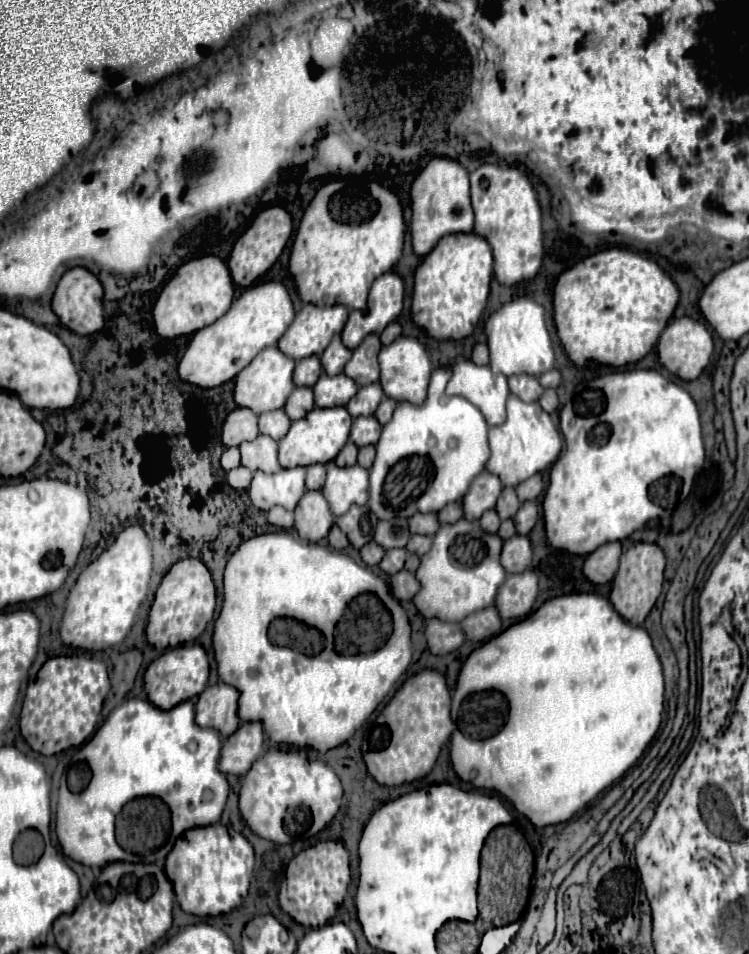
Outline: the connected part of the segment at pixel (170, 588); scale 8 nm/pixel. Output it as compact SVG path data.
M182 559L172 565L172 569L164 575L154 603L150 607L150 619L146 625L146 639L156 649L178 647L180 643L194 641L202 635L208 621L214 615L216 607L216 587L210 577L208 567L200 559Z

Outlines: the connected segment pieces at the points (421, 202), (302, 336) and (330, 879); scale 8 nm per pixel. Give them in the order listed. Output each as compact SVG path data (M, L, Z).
M434 157L422 173L414 179L410 189L412 199L412 249L416 255L424 257L436 245L436 241L450 233L470 233L474 225L474 211L470 205L470 183L468 171L454 159Z
M304 305L284 337L278 341L278 349L294 361L322 355L330 339L344 329L348 309L344 305L316 307Z
M322 841L300 851L286 869L286 879L280 885L280 907L302 927L320 927L342 905L348 889L348 851L340 841Z

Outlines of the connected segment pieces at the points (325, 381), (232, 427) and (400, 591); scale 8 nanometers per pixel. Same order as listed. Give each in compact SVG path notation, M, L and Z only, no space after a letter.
M320 375L320 381L312 387L314 391L314 399L316 399L316 407L338 407L338 405L346 405L358 391L356 383L342 375Z
M234 409L222 427L222 443L226 447L238 447L244 441L258 437L258 415L250 409Z
M400 571L396 575L392 575L392 595L398 599L398 601L410 601L420 589L420 583L416 581L414 573L410 571Z

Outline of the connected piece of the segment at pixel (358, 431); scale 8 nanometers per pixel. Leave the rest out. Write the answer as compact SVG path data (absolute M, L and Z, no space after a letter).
M358 417L352 421L350 441L356 447L374 445L380 439L380 431L382 431L382 425L376 421L376 417Z

